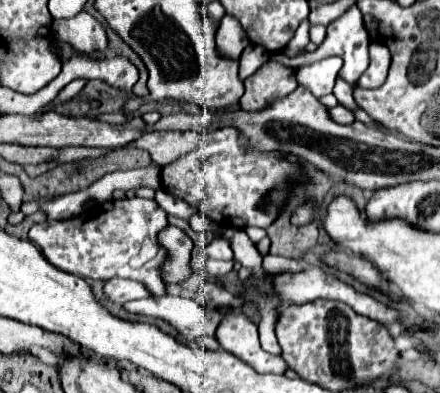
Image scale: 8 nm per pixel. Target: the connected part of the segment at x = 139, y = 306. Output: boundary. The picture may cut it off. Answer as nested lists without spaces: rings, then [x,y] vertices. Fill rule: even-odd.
[[[147,297],[139,301],[129,301],[123,305],[131,313],[143,313],[149,317],[159,317],[169,321],[177,331],[187,339],[197,339],[201,335],[215,335],[215,329],[221,321],[221,313],[217,313],[213,307],[201,307],[191,299],[183,297]]]

